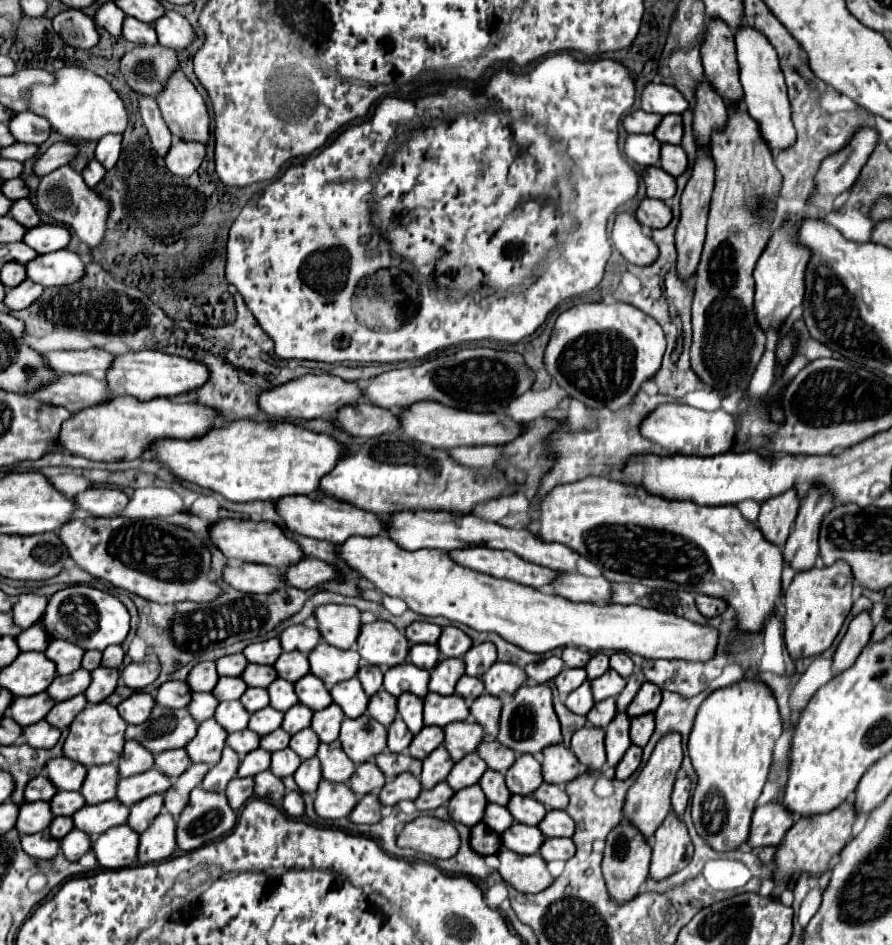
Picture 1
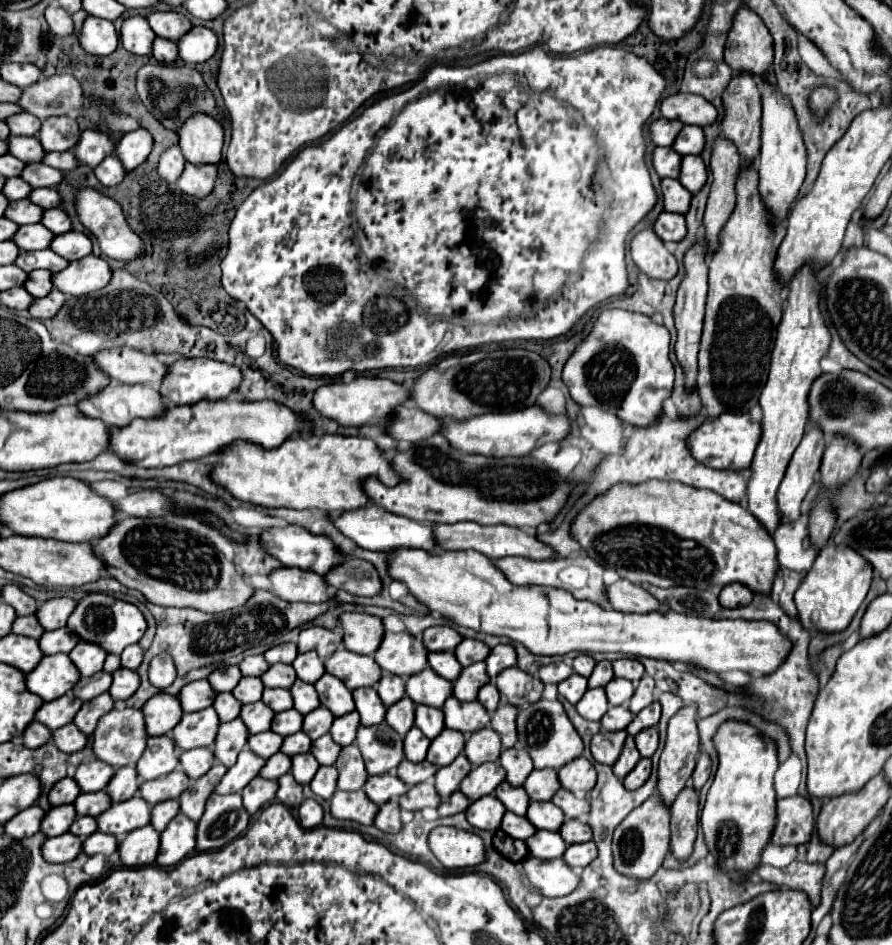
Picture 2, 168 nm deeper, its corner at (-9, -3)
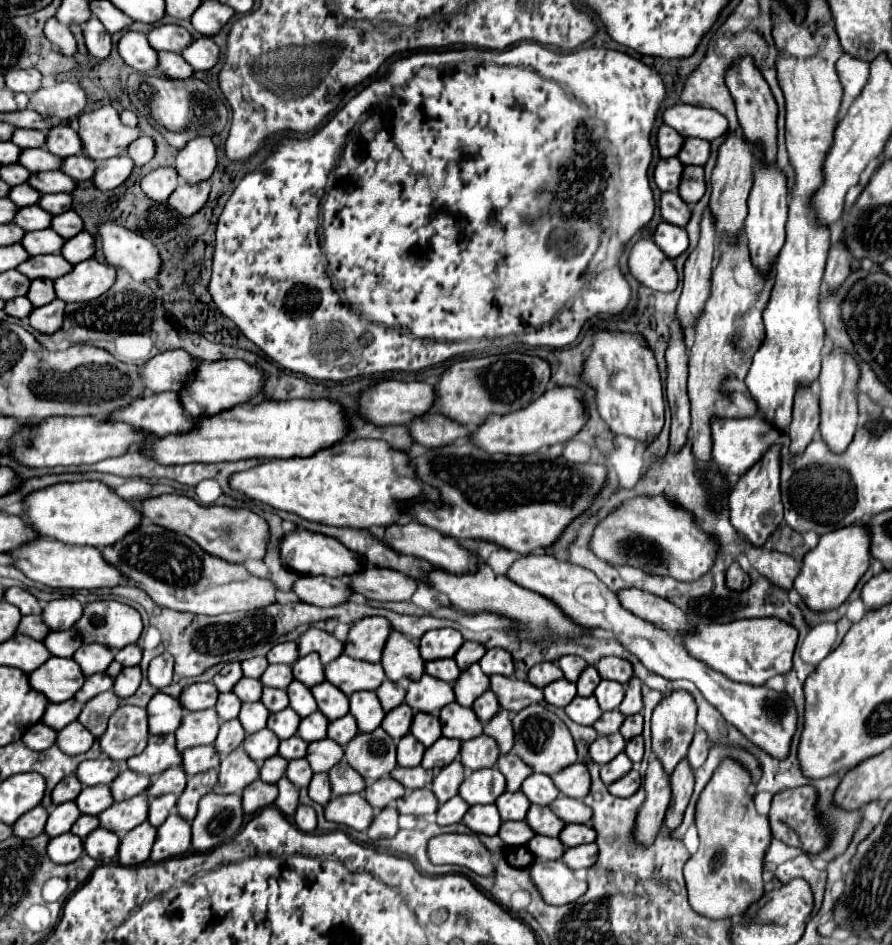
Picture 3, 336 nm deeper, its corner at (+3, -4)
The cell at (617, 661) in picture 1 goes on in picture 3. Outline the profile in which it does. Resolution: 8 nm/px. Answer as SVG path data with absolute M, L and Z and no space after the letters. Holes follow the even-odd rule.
M602 657L596 669L602 679L612 679L618 683L628 683L628 679L632 677L630 661L620 659L620 657Z

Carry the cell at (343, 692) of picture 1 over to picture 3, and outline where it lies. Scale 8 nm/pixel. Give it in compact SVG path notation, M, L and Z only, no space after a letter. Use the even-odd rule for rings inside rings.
M358 691L358 693L350 695L350 713L354 715L358 729L362 733L368 733L368 731L374 731L376 727L380 727L384 715L386 715L382 711L380 701L374 691Z

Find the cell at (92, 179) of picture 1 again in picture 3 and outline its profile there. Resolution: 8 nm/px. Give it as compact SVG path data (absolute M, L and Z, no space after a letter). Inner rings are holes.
M120 155L116 159L104 159L104 163L96 163L92 183L100 191L110 191L128 179L128 175L132 173L132 167L134 163L132 159L128 159L128 155Z

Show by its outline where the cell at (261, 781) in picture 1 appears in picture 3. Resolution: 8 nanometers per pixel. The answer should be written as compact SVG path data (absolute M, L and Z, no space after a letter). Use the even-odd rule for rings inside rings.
M282 777L276 783L276 787L278 787L278 797L274 801L274 807L278 807L286 815L292 815L298 807L298 789L286 777Z

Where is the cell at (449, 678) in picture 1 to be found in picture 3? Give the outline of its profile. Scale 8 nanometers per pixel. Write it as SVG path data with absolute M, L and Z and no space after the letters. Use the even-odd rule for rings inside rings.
M474 663L466 671L460 673L460 677L454 681L452 689L456 695L456 703L460 703L464 707L472 707L476 697L480 697L488 689L488 675L486 675L486 685L484 685L484 673L482 673L480 665Z

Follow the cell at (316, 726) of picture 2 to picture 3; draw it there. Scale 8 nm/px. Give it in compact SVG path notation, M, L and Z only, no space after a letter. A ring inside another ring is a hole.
M314 711L312 715L308 715L300 721L298 737L302 737L306 743L324 739L326 737L326 727L328 727L328 719L320 711Z

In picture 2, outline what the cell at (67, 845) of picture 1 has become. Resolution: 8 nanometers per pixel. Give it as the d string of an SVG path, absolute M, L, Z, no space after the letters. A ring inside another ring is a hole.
M94 832L92 836L88 836L84 840L84 852L88 856L92 854L104 854L104 856L110 856L118 850L118 840L112 838L110 834L104 834L104 832Z

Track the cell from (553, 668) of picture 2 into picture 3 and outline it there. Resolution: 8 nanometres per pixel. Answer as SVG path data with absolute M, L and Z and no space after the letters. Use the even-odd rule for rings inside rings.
M538 663L528 671L528 681L540 689L544 689L548 683L564 677L558 663Z

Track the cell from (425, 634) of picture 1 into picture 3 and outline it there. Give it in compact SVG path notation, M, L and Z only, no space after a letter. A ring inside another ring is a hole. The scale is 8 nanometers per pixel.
M432 629L420 639L420 655L424 661L454 657L462 643L464 639L456 629Z

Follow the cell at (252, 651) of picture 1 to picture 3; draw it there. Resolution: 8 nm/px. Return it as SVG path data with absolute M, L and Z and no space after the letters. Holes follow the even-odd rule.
M286 641L286 643L274 645L268 651L266 659L268 659L268 663L286 663L286 665L292 665L298 659L298 655L296 655L296 643Z

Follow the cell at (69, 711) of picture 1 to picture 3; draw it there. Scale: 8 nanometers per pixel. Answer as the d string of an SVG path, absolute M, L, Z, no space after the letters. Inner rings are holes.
M106 691L106 693L100 693L96 695L94 699L86 701L84 703L84 709L78 717L78 721L94 735L94 737L100 737L106 729L106 723L108 723L108 717L118 709L118 703L120 699L112 693L112 691Z

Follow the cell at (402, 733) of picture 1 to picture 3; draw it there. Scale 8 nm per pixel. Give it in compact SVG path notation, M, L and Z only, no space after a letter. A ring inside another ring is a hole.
M404 735L398 741L398 765L400 767L418 767L424 755L424 747L422 743L418 743L414 739L414 735Z

